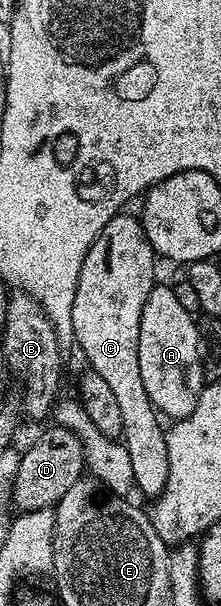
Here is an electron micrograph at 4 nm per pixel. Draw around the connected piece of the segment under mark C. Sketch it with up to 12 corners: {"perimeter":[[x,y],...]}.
{"perimeter":[[115,213],[84,256],[72,328],[109,385],[137,493],[168,480],[140,380],[156,284],[141,221]]}

